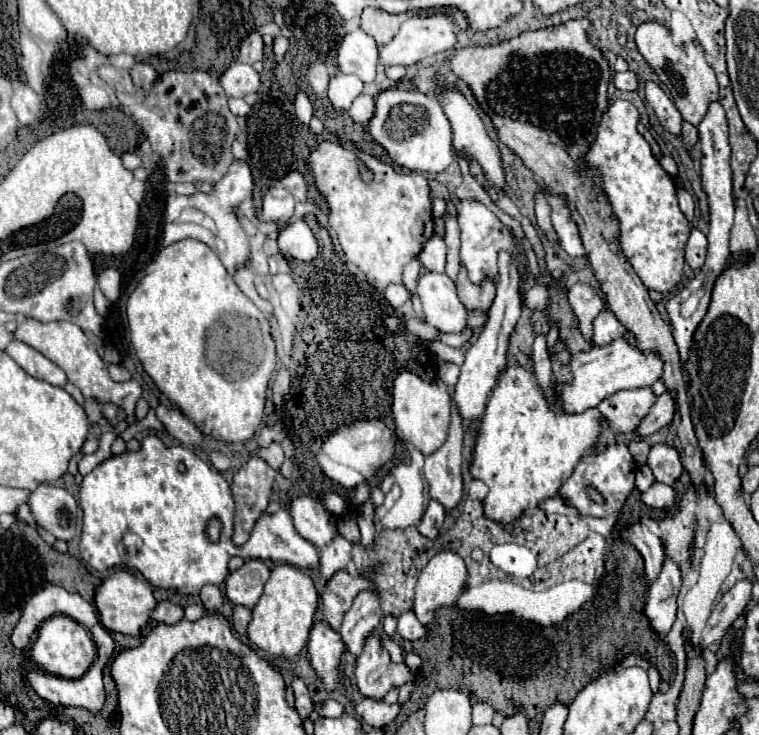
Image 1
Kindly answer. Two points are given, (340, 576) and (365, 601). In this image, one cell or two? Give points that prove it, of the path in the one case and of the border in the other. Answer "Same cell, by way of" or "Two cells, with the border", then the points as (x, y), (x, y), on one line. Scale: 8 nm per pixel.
Two cells, with the border (339, 632), (341, 625), (343, 624), (343, 619), (345, 618), (345, 613), (349, 611), (349, 609), (352, 607), (355, 597), (361, 591), (373, 587)

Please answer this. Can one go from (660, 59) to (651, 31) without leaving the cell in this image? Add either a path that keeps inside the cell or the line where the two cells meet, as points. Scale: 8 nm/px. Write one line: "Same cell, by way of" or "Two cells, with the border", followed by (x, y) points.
Same cell, by way of (656, 45)

